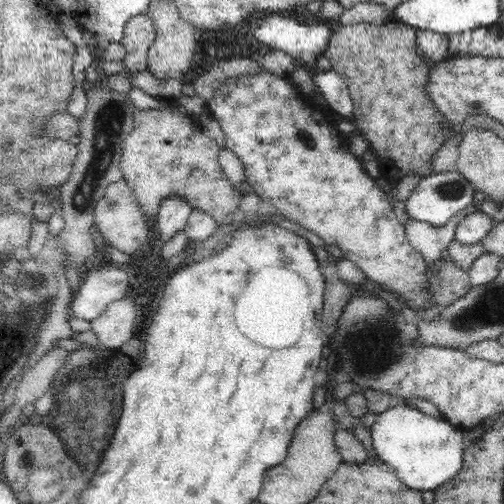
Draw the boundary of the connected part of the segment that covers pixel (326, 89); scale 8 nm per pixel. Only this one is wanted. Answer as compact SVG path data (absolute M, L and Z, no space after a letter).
M320 70L319 73L312 76L312 80L315 88L319 88L319 92L321 92L324 100L326 100L326 104L336 114L340 114L342 118L351 120L353 115L353 100L344 79L332 70Z

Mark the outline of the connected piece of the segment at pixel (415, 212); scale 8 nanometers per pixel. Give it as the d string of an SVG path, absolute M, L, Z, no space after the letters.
M456 171L428 174L406 196L403 202L404 208L410 220L425 222L434 228L442 228L459 210L472 209L472 195L475 191Z

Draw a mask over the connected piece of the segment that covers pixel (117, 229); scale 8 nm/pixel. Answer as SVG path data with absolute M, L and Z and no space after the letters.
M118 180L106 188L104 198L96 204L94 210L94 222L100 230L100 234L107 242L125 254L136 254L138 248L144 244L148 235L151 234L140 205L136 203L136 195L132 187L124 180Z

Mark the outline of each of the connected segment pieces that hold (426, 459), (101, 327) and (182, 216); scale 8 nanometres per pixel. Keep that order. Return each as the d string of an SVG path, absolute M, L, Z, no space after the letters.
M404 405L395 406L381 412L370 430L376 459L388 464L408 489L436 491L450 483L463 468L466 448L463 431L443 418L422 414Z
M128 299L112 302L104 314L90 323L91 331L96 335L99 346L120 349L131 338L135 327L136 307L134 301Z
M172 193L161 198L155 216L159 230L155 232L160 232L166 242L175 232L185 228L192 209L190 201L182 195Z

